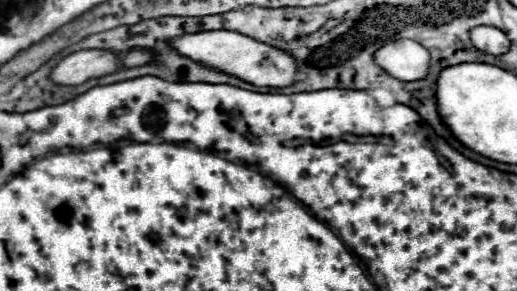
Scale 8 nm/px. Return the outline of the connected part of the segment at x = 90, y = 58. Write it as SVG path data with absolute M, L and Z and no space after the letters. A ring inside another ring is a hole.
M80 50L64 56L54 70L50 72L50 80L62 86L76 86L94 76L104 76L118 68L118 60L110 56L110 52L98 50Z

